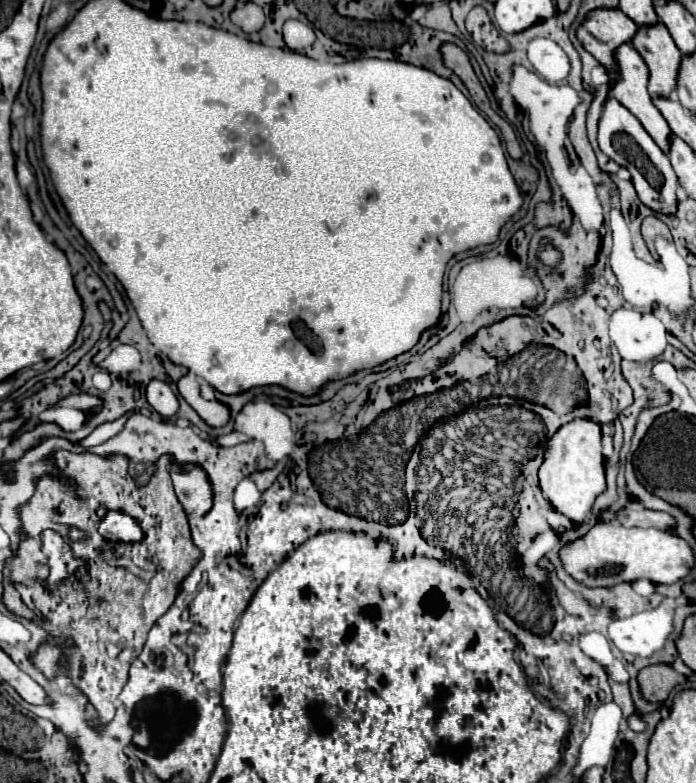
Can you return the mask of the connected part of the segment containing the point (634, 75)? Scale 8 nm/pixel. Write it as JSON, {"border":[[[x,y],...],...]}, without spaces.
{"border":[[[621,44],[619,48],[615,48],[613,52],[615,56],[615,64],[619,66],[619,72],[613,76],[613,84],[611,84],[611,90],[609,94],[613,98],[617,98],[625,108],[629,108],[643,124],[643,128],[649,132],[649,136],[655,140],[655,144],[667,152],[667,134],[671,132],[671,128],[667,126],[665,118],[661,116],[661,112],[655,108],[655,104],[651,102],[651,96],[647,92],[647,64],[643,62],[643,58],[637,54],[637,50],[631,46],[631,44]]]}

